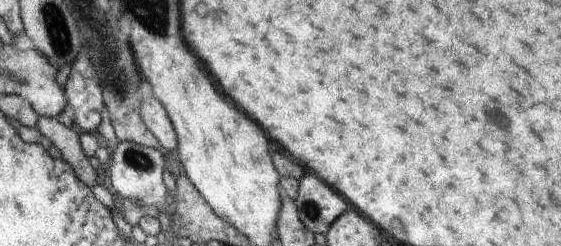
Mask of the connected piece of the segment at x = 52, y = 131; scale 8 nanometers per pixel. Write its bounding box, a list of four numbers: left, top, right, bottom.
[37,116,102,188]

